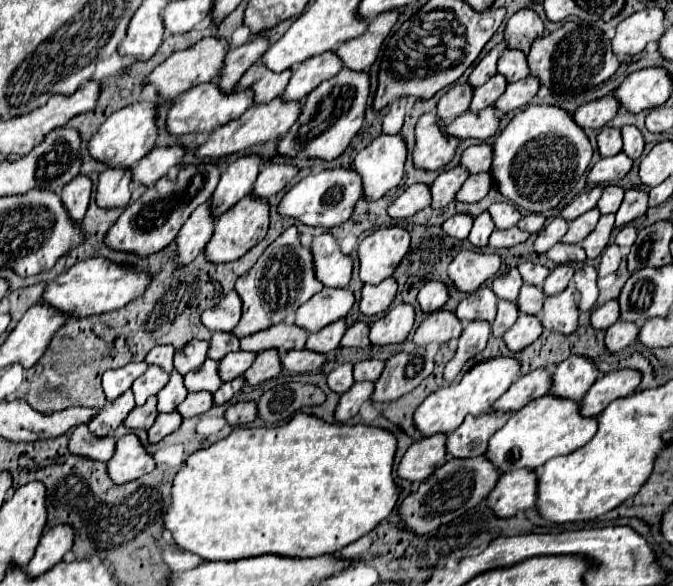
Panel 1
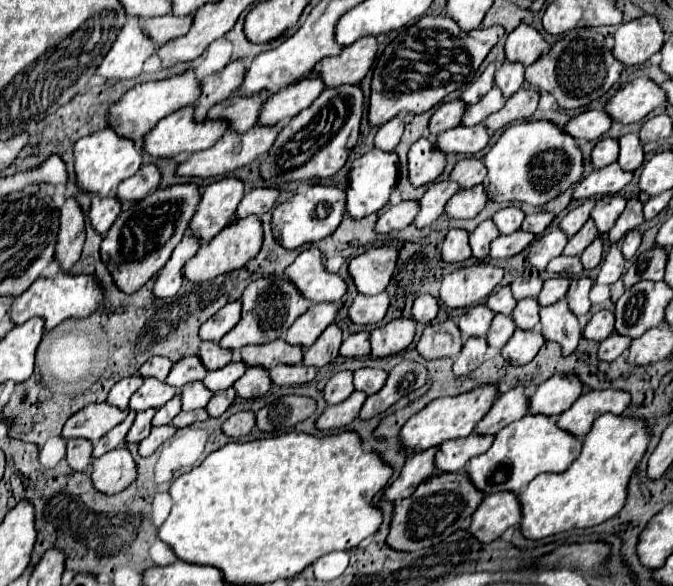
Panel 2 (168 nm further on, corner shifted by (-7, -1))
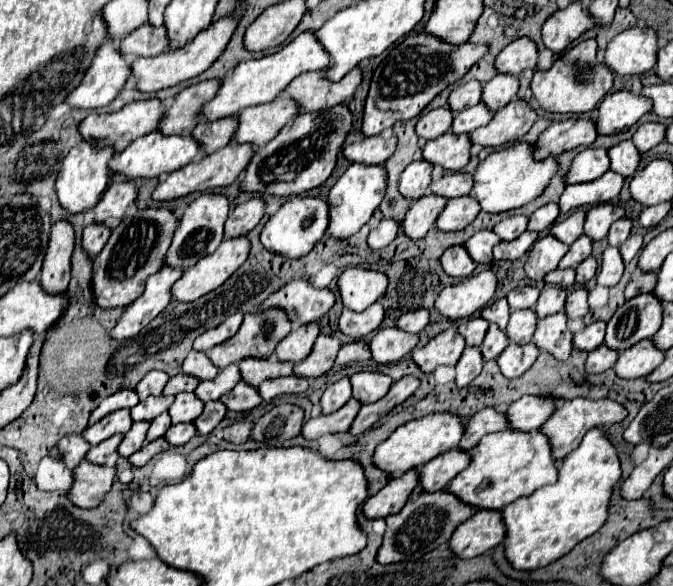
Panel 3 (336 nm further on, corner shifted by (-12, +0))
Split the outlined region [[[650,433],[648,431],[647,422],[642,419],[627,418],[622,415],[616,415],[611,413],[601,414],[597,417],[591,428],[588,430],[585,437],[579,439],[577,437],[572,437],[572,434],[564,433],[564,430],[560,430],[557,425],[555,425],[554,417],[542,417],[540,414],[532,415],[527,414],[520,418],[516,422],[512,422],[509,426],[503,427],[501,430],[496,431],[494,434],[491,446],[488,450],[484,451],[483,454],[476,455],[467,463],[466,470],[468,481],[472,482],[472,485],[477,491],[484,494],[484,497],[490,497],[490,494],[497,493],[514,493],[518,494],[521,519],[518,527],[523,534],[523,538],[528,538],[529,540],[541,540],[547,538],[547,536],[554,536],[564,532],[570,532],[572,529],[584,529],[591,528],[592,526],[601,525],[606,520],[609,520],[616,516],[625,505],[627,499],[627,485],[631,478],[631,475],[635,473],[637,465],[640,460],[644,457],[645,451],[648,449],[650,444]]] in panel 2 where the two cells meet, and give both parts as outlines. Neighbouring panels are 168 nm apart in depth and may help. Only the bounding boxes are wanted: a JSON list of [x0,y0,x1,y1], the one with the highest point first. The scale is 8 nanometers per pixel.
[[518,413,650,540],[466,414,582,497]]

